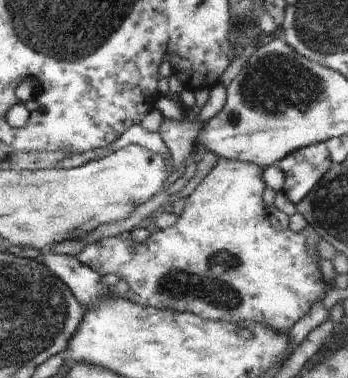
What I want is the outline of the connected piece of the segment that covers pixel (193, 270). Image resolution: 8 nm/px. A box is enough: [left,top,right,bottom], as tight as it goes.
[75,159,326,334]

